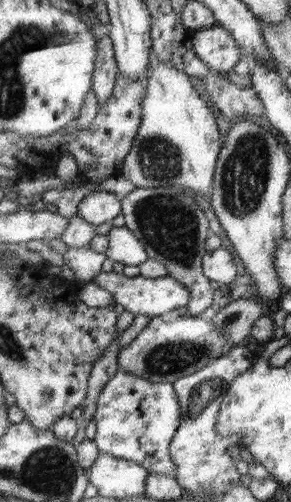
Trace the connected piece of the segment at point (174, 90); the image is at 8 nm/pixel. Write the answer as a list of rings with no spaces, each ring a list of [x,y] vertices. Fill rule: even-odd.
[[[153,59],[149,71],[146,72],[146,98],[142,106],[142,126],[134,140],[130,154],[126,156],[121,175],[139,188],[157,188],[172,186],[186,188],[191,194],[206,194],[211,196],[213,176],[217,154],[221,148],[221,132],[217,128],[217,120],[199,92],[193,88],[193,82],[187,73],[178,69],[173,63]]]

